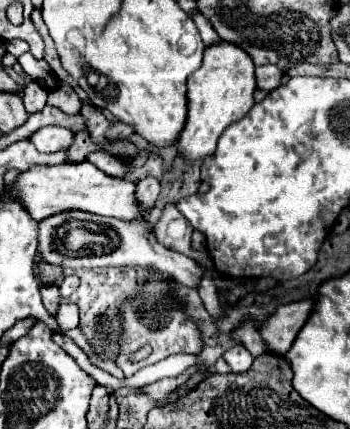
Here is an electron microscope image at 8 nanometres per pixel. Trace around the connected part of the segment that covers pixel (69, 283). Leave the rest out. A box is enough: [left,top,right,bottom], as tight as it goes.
[61,274,79,298]

